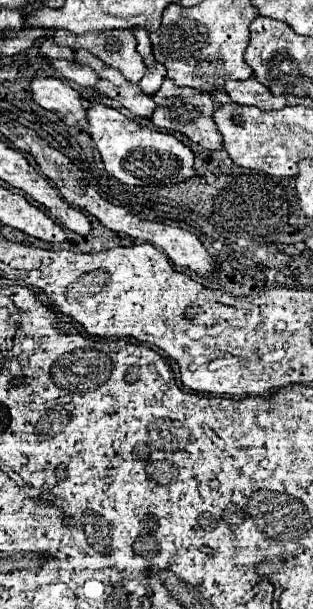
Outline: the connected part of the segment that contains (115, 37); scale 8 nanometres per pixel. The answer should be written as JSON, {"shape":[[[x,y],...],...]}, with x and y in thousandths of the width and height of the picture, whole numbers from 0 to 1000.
{"shape":[[[179,48],[166,64],[173,71],[211,74],[224,80],[281,80],[339,107],[377,113],[422,136],[441,136],[466,117],[454,94],[435,84],[435,61],[415,48],[339,48],[262,57],[217,54],[211,48]]]}

